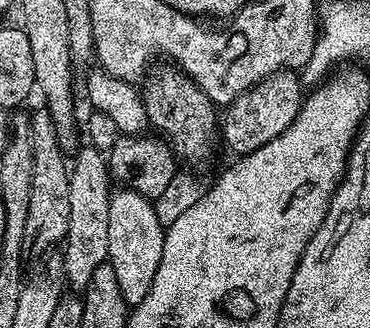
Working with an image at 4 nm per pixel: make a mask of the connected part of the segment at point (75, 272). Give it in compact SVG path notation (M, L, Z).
M89 145L82 146L77 148L73 156L75 159L69 164L68 233L61 248L61 274L64 279L66 274L65 282L70 282L74 286L71 288L78 293L86 290L88 281L92 281L92 272L100 269L100 265L108 260L108 205L112 190L107 156Z

